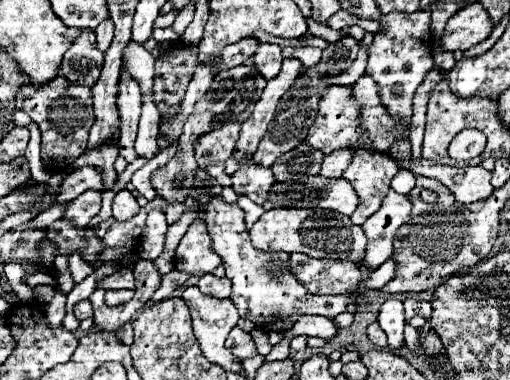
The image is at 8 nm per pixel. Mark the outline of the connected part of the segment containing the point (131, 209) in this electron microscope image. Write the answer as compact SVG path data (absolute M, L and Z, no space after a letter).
M119 190L113 198L113 218L123 222L123 220L129 220L131 216L135 216L137 212L139 212L139 204L137 204L135 196L129 190Z

